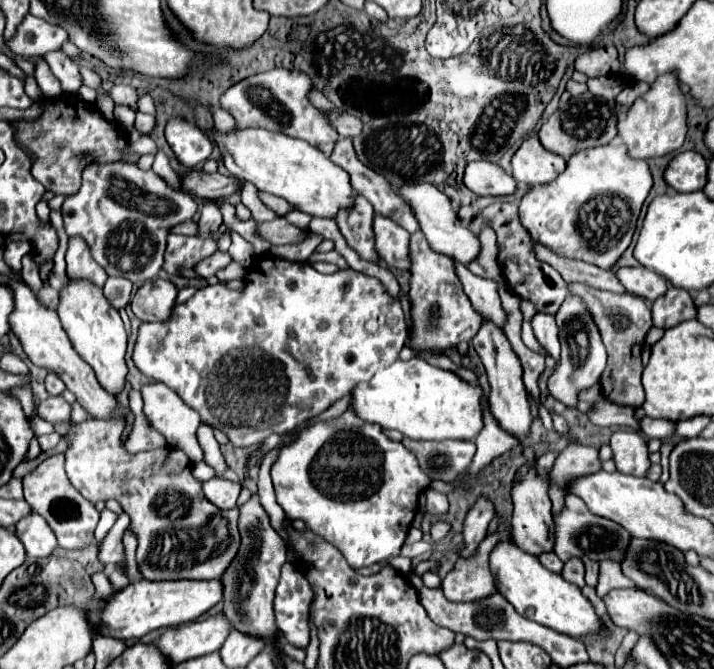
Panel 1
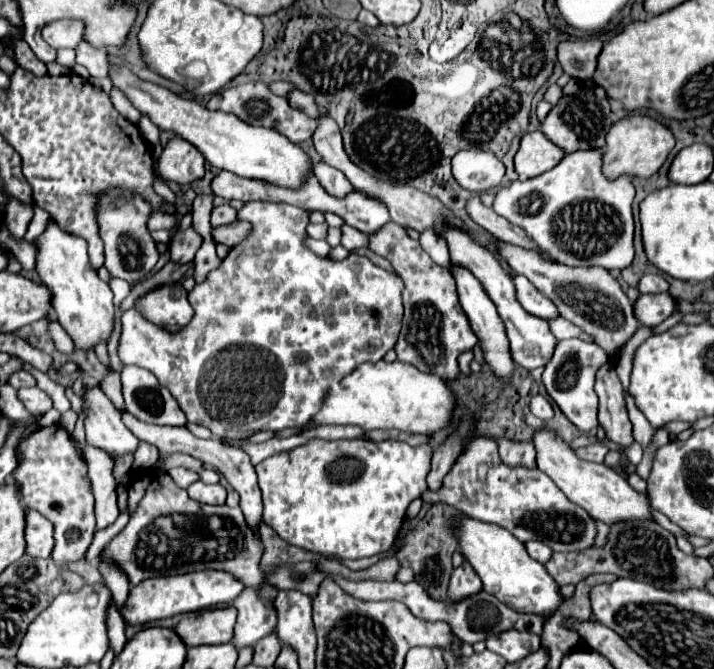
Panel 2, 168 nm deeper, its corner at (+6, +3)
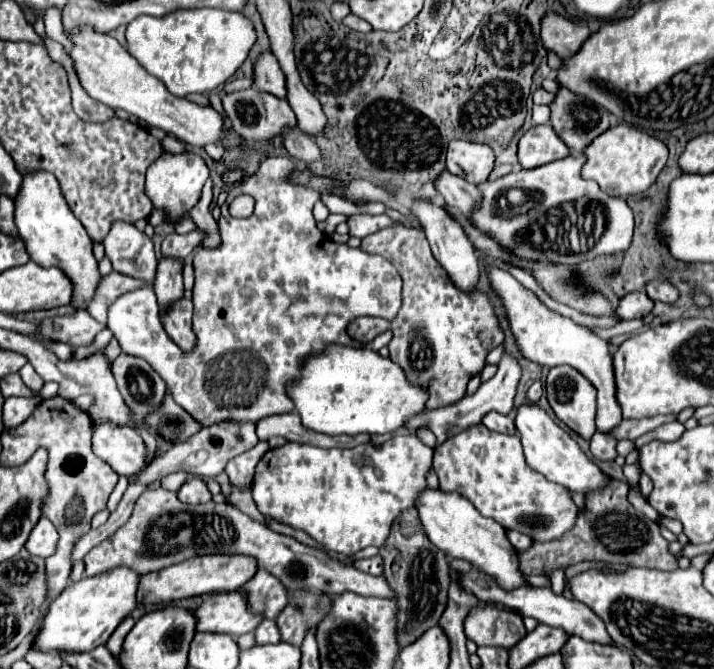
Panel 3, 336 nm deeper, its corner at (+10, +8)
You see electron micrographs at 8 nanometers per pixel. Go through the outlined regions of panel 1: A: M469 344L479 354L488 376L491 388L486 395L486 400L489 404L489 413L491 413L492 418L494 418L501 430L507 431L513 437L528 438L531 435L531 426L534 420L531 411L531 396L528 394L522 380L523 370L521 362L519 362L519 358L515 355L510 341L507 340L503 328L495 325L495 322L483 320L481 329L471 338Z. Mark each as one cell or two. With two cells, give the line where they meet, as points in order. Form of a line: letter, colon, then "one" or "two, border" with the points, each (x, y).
A: one

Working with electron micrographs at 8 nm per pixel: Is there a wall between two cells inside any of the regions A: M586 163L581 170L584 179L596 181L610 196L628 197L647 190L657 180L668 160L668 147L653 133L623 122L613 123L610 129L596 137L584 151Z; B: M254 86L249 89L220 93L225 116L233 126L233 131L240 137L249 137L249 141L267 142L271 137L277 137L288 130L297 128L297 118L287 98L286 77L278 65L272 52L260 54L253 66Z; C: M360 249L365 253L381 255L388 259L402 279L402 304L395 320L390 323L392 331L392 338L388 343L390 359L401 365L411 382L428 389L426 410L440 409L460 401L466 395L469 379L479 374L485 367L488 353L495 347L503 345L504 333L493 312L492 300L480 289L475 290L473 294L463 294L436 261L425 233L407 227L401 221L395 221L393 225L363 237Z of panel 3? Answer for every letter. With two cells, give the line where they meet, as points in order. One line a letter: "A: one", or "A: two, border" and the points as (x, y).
A: one
B: two, border (253, 86), (271, 92), (285, 100)
C: one

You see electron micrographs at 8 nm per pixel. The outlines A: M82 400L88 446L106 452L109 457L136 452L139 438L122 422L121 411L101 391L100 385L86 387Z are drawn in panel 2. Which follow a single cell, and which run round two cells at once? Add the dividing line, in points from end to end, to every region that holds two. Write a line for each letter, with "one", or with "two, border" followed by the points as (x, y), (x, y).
A: one

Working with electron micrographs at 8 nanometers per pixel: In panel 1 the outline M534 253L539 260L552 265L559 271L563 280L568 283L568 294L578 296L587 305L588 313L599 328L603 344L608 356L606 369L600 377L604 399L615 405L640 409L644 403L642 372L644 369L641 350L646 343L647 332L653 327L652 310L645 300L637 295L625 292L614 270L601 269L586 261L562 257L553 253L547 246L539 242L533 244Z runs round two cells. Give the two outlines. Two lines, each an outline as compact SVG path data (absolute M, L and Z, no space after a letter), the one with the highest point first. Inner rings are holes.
M539 242L534 243L533 248L536 257L557 269L568 284L582 283L595 289L618 294L626 293L614 270L601 269L586 261L562 257L553 253L547 246L540 245Z
M569 283L568 294L578 296L587 305L588 313L599 328L603 344L605 344L608 356L606 369L600 377L601 389L604 399L615 405L640 409L644 403L644 390L642 384L642 372L644 369L641 350L646 343L647 332L653 327L652 310L645 300L637 295L629 293L613 293L595 289L582 283Z

